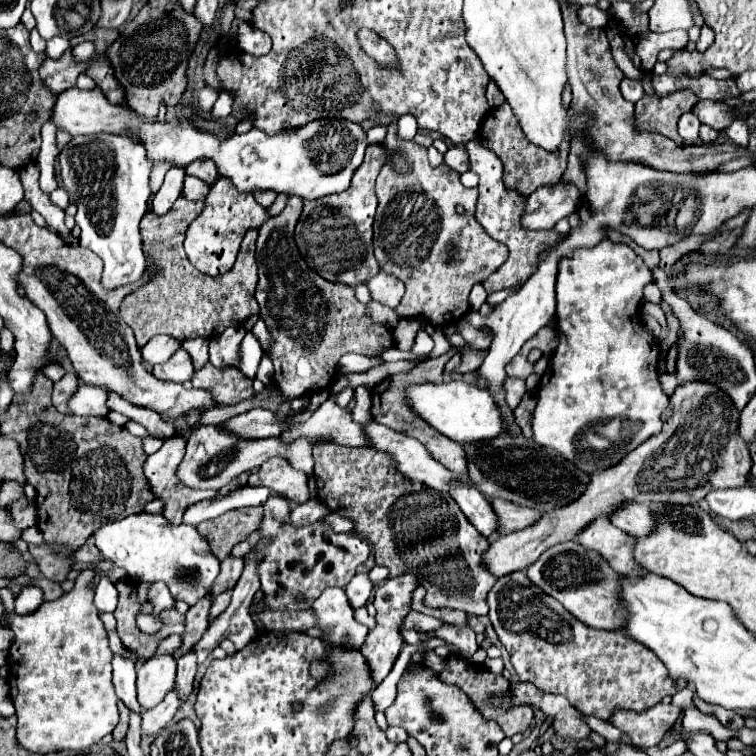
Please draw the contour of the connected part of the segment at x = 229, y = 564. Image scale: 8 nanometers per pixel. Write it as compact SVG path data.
M230 554L228 558L222 560L222 572L220 572L220 576L216 578L216 582L212 586L212 594L216 596L216 594L232 588L238 582L240 574L242 574L242 558L234 558Z

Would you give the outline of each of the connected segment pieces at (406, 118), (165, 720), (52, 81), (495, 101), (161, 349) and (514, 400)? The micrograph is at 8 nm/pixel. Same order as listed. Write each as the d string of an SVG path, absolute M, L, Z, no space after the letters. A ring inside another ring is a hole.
M404 114L404 116L398 118L398 136L400 136L400 140L412 140L416 130L418 130L418 124L416 124L414 116Z
M172 690L166 694L166 698L158 706L142 712L142 738L156 736L162 728L166 728L172 722L174 714L180 706L180 702L176 698L178 698L176 690Z
M66 50L64 56L58 60L46 58L42 62L40 78L48 90L52 90L54 94L60 94L60 92L72 88L76 84L78 74L82 74L84 70L86 70L86 62L84 64L72 62L72 54L70 54L70 50Z
M490 80L488 88L486 88L486 98L488 98L488 102L490 102L492 108L500 106L500 102L504 100L504 96L502 96L502 92L500 92L500 88L498 88L498 84L494 80Z
M154 336L144 348L140 348L140 352L142 352L142 358L154 366L160 362L166 362L178 348L180 348L180 342L176 338Z
M508 378L506 380L506 402L510 408L516 408L518 402L522 400L526 388L524 388L524 380L522 378Z

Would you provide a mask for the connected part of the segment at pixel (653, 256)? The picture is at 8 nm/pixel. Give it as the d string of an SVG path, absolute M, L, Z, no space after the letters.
M632 240L628 242L628 246L630 246L630 248L632 248L632 250L646 262L648 268L654 268L654 266L658 264L658 252L656 252L656 250L644 250L644 248L640 248L638 244L634 244Z

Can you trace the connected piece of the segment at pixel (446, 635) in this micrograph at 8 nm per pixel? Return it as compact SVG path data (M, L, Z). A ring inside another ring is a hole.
M444 624L442 628L426 634L422 640L428 640L430 636L436 636L436 638L442 638L446 640L446 643L457 645L457 648L461 652L461 656L464 659L471 659L473 654L478 650L478 644L476 644L476 634L470 626L452 626L452 624Z

